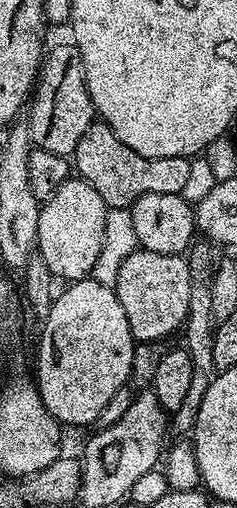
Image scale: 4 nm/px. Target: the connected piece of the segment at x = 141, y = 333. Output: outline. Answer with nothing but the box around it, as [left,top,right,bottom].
[115,249,191,343]

